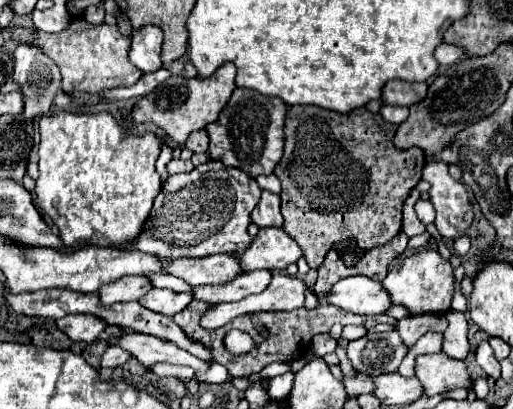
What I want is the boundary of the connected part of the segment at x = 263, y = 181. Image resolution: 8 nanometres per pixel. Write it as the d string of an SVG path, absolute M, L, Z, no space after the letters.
M274 174L258 176L256 182L258 182L258 186L264 188L264 190L270 190L270 192L274 192L274 194L280 194L280 182L278 182L278 178L276 178Z

